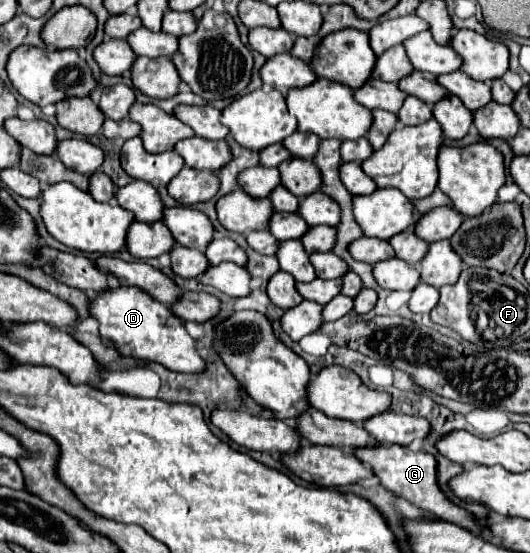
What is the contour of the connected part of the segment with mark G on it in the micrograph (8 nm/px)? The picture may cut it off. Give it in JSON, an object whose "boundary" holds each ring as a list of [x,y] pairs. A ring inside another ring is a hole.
{"boundary":[[[401,445],[365,447],[365,451],[357,451],[355,449],[355,455],[357,455],[357,459],[361,459],[365,465],[369,465],[375,471],[375,477],[379,479],[379,483],[387,491],[391,491],[393,495],[407,499],[411,505],[421,507],[423,511],[429,511],[429,513],[437,515],[439,519],[445,519],[445,521],[451,521],[451,523],[457,523],[461,527],[467,527],[467,529],[475,531],[477,523],[475,523],[473,515],[467,513],[465,509],[453,505],[443,495],[443,491],[439,489],[437,479],[435,479],[435,465],[437,465],[437,461],[435,461],[433,455],[423,453],[423,451],[411,451],[409,447],[401,447]]]}

